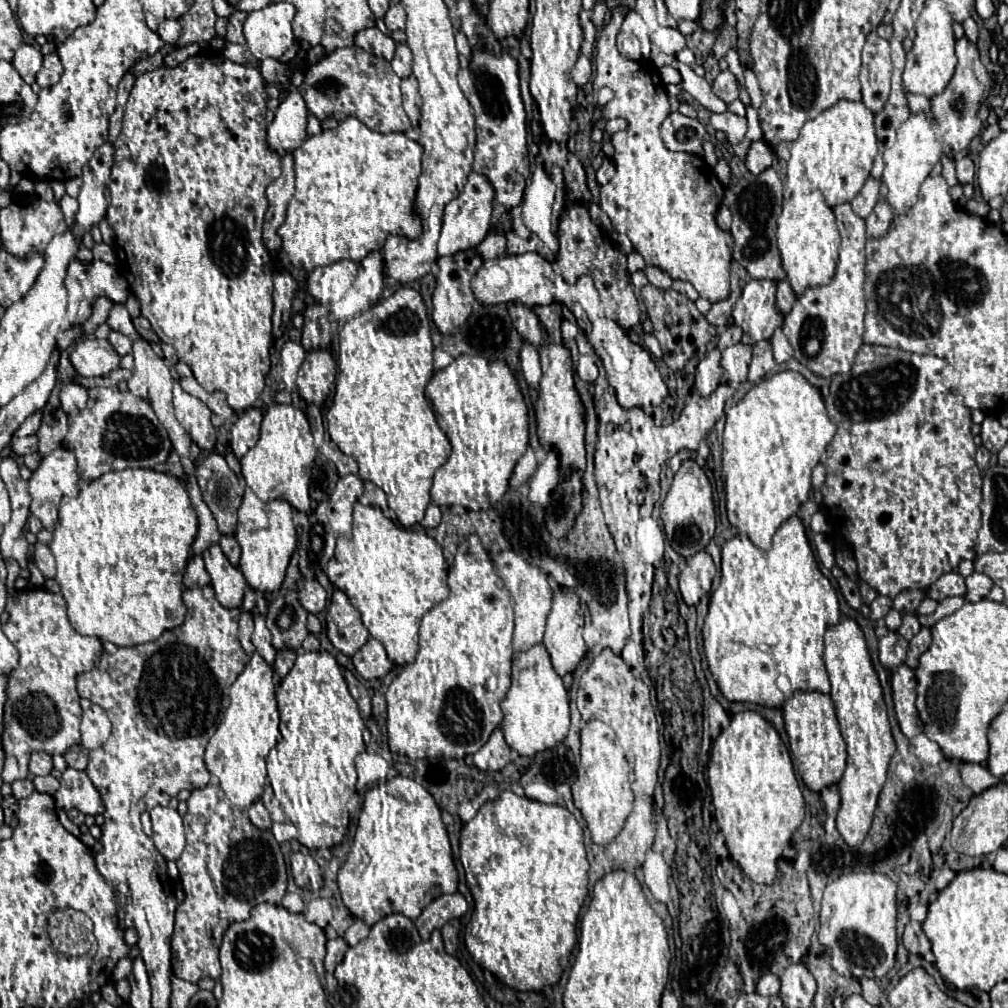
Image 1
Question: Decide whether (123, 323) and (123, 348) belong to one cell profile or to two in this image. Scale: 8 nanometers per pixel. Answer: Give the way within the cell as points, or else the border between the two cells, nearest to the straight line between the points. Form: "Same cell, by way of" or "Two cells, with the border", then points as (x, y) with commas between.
Two cells, with the border (112, 330), (119, 331), (120, 333), (127, 335), (133, 342)

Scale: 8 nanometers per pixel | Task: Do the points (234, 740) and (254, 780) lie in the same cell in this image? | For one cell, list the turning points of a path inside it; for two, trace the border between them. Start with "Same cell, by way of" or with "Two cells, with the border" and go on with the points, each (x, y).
Same cell, by way of (246, 763)

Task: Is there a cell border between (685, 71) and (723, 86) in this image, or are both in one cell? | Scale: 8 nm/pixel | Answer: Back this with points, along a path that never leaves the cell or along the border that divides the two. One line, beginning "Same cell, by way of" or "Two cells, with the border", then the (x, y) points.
Two cells, with the border (711, 85), (714, 95), (722, 99), (724, 103), (728, 104)

